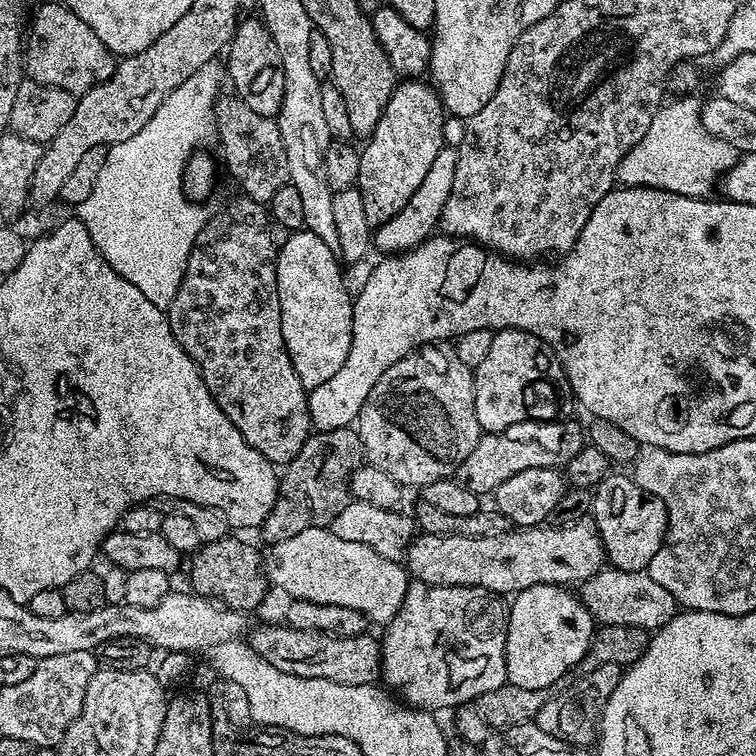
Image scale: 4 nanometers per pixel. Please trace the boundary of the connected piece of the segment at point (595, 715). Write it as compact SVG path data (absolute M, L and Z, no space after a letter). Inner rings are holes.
M614 662L592 666L585 676L578 677L569 688L561 687L561 692L557 696L549 695L546 706L538 710L534 723L546 730L546 734L571 744L573 748L588 748L595 745L600 730L600 715L610 694L614 694L618 687L621 675L621 665Z

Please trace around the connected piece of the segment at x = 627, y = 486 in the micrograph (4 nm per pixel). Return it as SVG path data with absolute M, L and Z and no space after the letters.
M609 474L601 484L597 484L592 492L591 519L596 521L596 529L600 531L600 537L604 540L604 555L607 563L618 570L627 572L642 572L648 567L648 563L658 554L668 534L668 515L662 498L642 490L633 482L631 475L616 476Z

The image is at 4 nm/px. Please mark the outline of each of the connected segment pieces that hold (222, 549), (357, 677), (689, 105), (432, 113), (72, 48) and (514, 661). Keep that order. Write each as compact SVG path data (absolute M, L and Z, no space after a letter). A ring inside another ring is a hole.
M235 535L223 536L209 544L201 544L191 557L192 569L188 576L192 579L191 591L207 600L217 600L228 608L233 608L245 614L252 611L264 600L264 595L270 592L268 577L264 574L264 562L261 553L256 553L252 544L243 544L235 540Z
M287 623L268 624L265 628L251 629L253 651L270 666L298 678L322 678L342 686L375 685L380 675L380 640L372 634L337 636L330 632L311 632L288 627Z
M692 94L676 101L665 103L654 114L650 130L642 134L642 142L631 148L622 158L616 171L616 179L629 188L657 188L670 190L683 196L708 198L713 195L712 187L725 172L729 172L738 159L738 153L730 142L714 138L700 121L701 101Z
M408 78L397 83L390 102L378 126L367 137L365 148L359 149L360 165L355 187L362 194L362 206L366 210L366 222L373 226L385 224L422 186L427 176L433 175L436 159L446 148L444 142L444 104L431 83L420 78Z
M62 2L44 4L38 8L31 13L26 28L24 71L27 79L37 80L46 86L58 86L77 98L85 96L94 86L105 84L114 74L118 60L102 42L102 38L98 38L98 34L94 34L94 30L90 30L90 26L86 26L86 22L82 22L82 18L78 18L78 14L74 14Z
M559 584L530 586L511 600L506 630L507 683L522 686L522 690L548 690L551 684L559 685L559 680L575 664L582 663L593 647L598 625L590 610L575 591Z

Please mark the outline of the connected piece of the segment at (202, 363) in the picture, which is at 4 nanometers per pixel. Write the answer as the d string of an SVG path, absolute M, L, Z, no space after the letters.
M241 195L240 200L232 200L220 213L209 215L208 221L204 223L204 228L198 234L198 238L194 242L194 246L190 250L190 256L186 262L186 270L184 271L184 277L182 282L178 286L178 294L174 294L174 302L166 309L166 315L168 318L168 325L170 330L174 334L176 341L182 346L182 350L195 362L198 366L198 370L202 374L202 378L206 382L206 386L210 390L210 394L214 398L214 402L218 402L220 409L226 414L226 418L230 418L230 422L234 422L234 426L242 434L242 438L246 442L250 442L250 446L254 446L254 450L258 450L258 454L262 454L269 460L274 466L286 466L292 461L298 454L298 450L302 450L302 446L306 442L306 438L313 431L312 419L308 413L308 392L302 386L302 382L298 382L298 374L294 374L294 366L290 362L290 354L286 354L286 346L284 345L284 339L282 338L282 318L280 317L280 307L278 306L278 286L276 285L276 262L274 259L274 244L272 248L272 236L268 233L270 229L270 213L263 204L259 204L257 200L251 200L249 196Z

